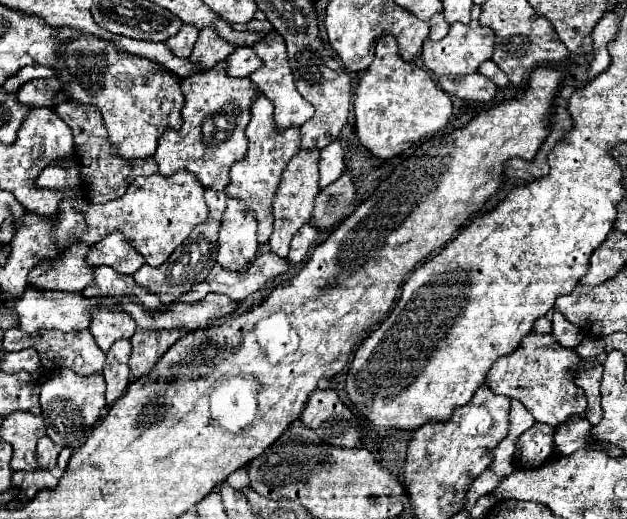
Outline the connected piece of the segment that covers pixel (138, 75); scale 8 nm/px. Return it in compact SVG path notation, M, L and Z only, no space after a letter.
M61 27L53 31L53 37L61 43L59 61L53 71L67 69L71 79L61 81L57 77L51 77L27 81L17 91L17 101L21 105L49 109L55 109L63 101L95 105L101 111L103 125L109 133L109 143L113 145L113 153L123 159L155 155L157 141L163 131L181 129L183 93L175 75L171 75L169 71L161 71L154 61L123 53L121 49L113 47L111 41L99 39L91 33L77 33Z

